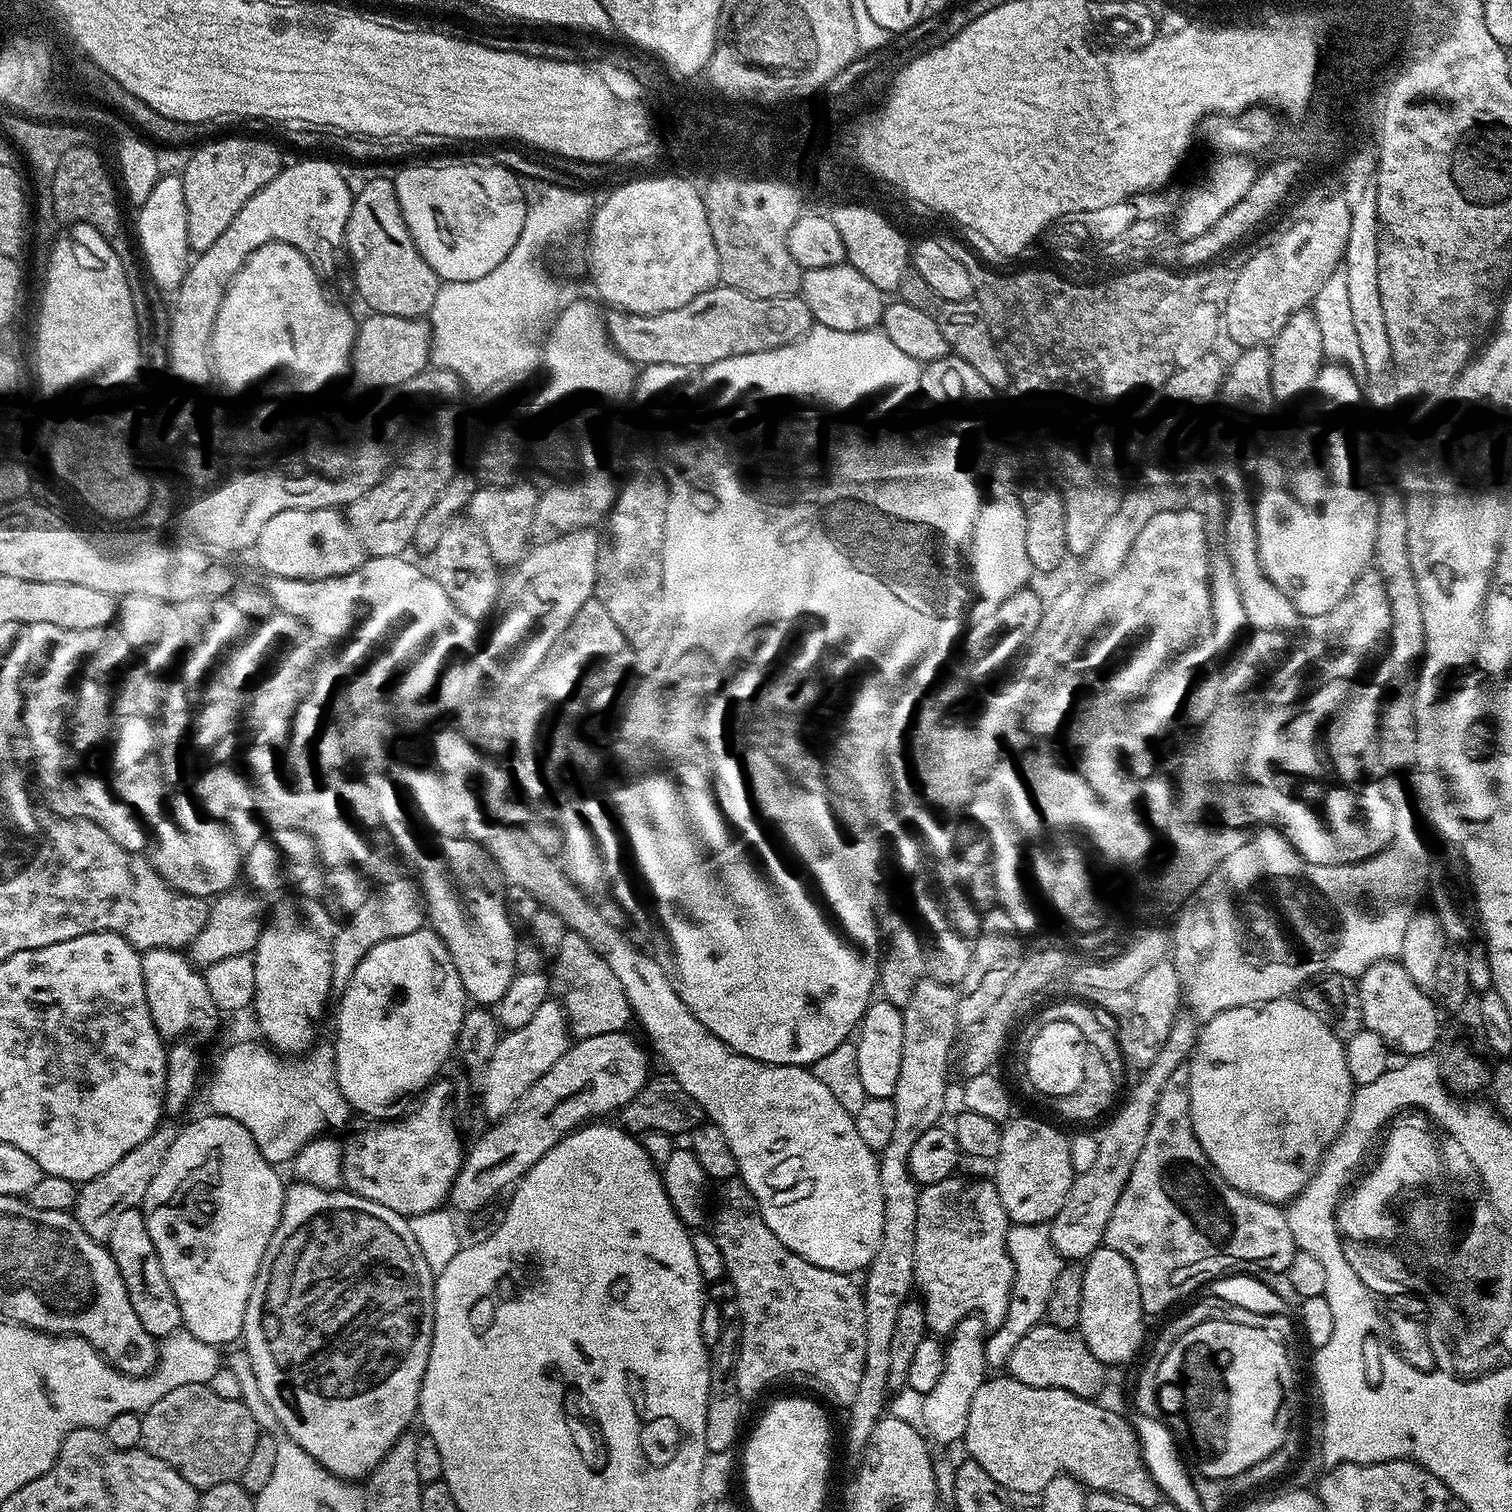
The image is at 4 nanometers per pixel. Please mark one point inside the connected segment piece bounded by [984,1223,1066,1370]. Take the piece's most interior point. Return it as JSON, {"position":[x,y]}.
{"position":[1036,1264]}

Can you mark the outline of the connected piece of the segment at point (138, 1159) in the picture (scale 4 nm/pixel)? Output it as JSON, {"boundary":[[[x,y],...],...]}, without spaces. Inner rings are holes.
{"boundary":[[[161,1123],[159,1128],[152,1131],[150,1138],[146,1138],[146,1142],[138,1142],[138,1146],[134,1146],[122,1162],[114,1162],[106,1174],[98,1174],[98,1178],[85,1180],[79,1185],[74,1215],[78,1226],[82,1226],[90,1238],[106,1242],[110,1238],[110,1230],[114,1230],[114,1222],[118,1222],[118,1214],[126,1214],[126,1210],[143,1205],[146,1190],[150,1182],[154,1182],[154,1174],[158,1174],[170,1146],[174,1146],[178,1128],[172,1124],[175,1123]]]}

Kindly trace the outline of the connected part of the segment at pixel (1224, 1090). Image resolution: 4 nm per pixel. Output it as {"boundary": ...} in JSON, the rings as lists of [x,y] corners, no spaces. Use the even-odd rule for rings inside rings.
{"boundary":[[[1285,998],[1283,1000],[1265,1000],[1259,1006],[1247,1008],[1231,1008],[1220,1012],[1214,1018],[1203,1021],[1199,1029],[1196,1046],[1192,1049],[1192,1055],[1187,1061],[1188,1089],[1190,1090],[1190,1114],[1194,1134],[1210,1162],[1238,1190],[1242,1190],[1247,1196],[1257,1196],[1263,1200],[1269,1200],[1271,1204],[1287,1205],[1296,1199],[1298,1193],[1310,1182],[1310,1178],[1318,1170],[1320,1160],[1327,1152],[1328,1147],[1336,1141],[1336,1135],[1344,1129],[1348,1121],[1348,1111],[1352,1108],[1354,1085],[1350,1078],[1350,1070],[1346,1070],[1346,1054],[1344,1053],[1344,1041],[1339,1040],[1306,1006],[1300,1004],[1299,999]]]}

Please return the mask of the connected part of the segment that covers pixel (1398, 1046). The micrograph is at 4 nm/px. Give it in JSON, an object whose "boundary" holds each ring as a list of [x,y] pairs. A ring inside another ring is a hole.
{"boundary":[[[1399,959],[1374,962],[1374,966],[1361,974],[1358,983],[1364,1027],[1374,1030],[1374,1034],[1378,1034],[1393,1053],[1401,1052],[1404,1058],[1426,1056],[1437,1047],[1442,1031],[1437,1001],[1432,1001],[1429,993],[1406,974]]]}

